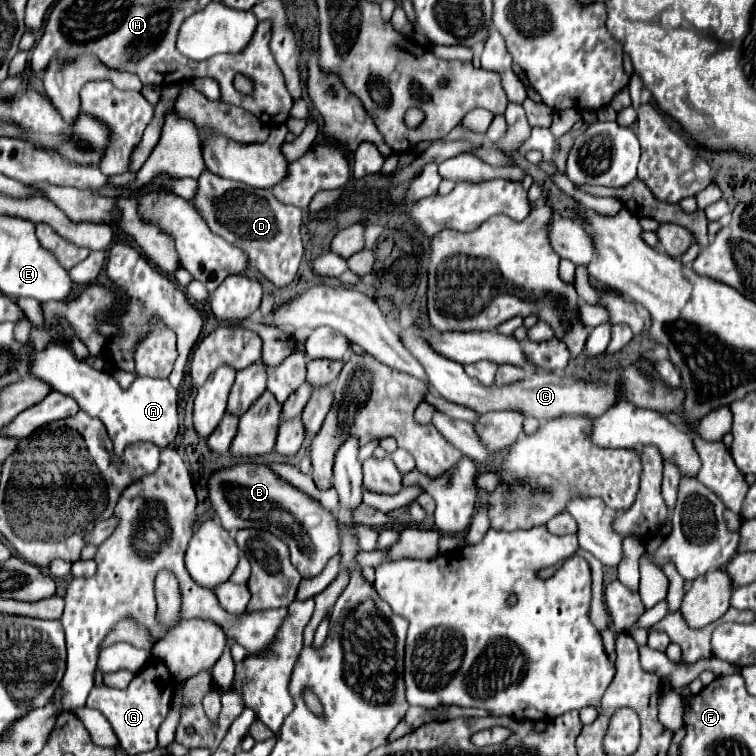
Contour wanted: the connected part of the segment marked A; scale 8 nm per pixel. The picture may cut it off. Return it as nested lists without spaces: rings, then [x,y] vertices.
[[[56,345],[48,347],[44,353],[40,353],[40,357],[36,357],[36,361],[32,361],[32,375],[52,385],[54,391],[72,395],[82,411],[100,419],[106,425],[114,447],[118,449],[124,449],[136,441],[152,441],[164,449],[176,437],[174,419],[178,417],[178,395],[166,379],[138,377],[128,389],[122,389],[110,373],[78,361],[70,349]]]

